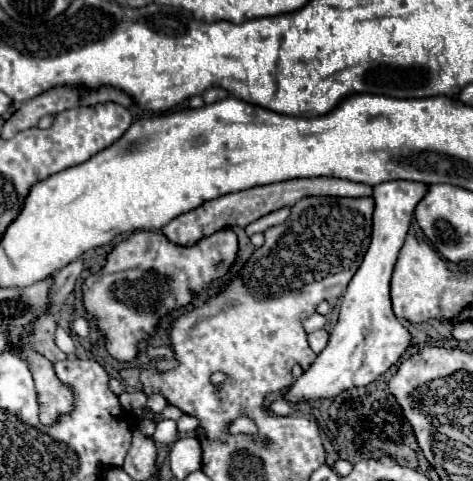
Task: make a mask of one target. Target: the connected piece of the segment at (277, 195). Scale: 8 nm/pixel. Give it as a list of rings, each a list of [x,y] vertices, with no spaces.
[[[297,178],[297,180],[285,180],[285,182],[277,182],[277,184],[267,184],[267,186],[253,186],[241,192],[233,192],[233,194],[225,194],[219,196],[215,200],[209,200],[205,204],[201,204],[195,210],[189,210],[177,218],[173,218],[171,222],[165,224],[165,228],[161,228],[161,232],[173,240],[173,244],[177,246],[193,246],[197,240],[205,238],[221,228],[235,228],[241,226],[245,228],[247,224],[251,224],[253,220],[275,212],[279,208],[285,206],[293,206],[297,200],[305,198],[305,196],[337,196],[337,198],[361,198],[361,196],[371,196],[373,188],[369,184],[357,184],[351,180],[341,180],[341,178]]]

